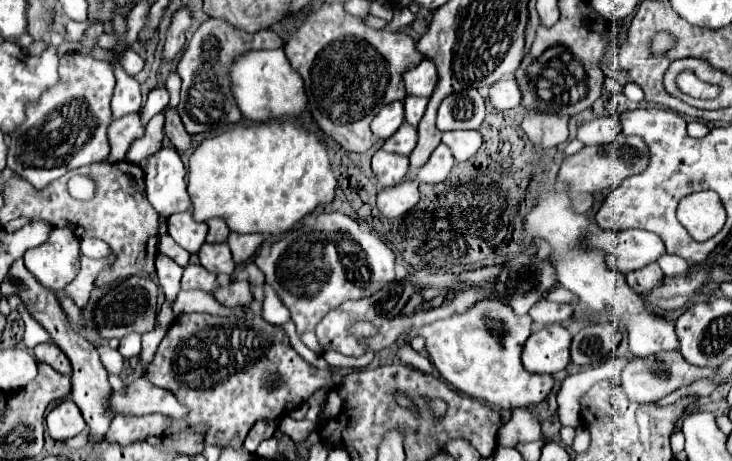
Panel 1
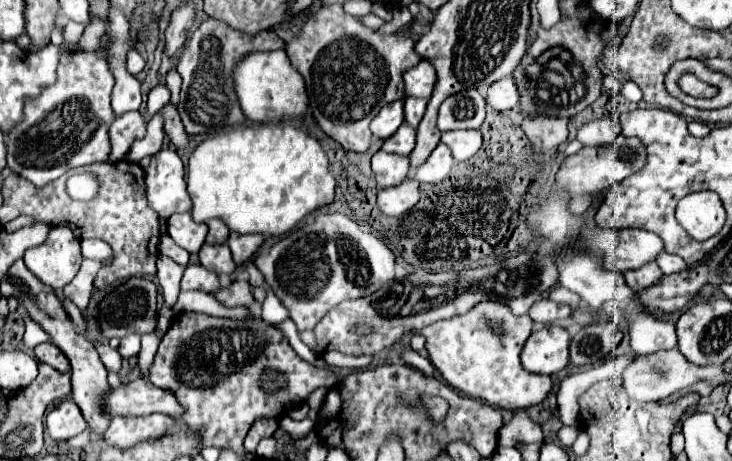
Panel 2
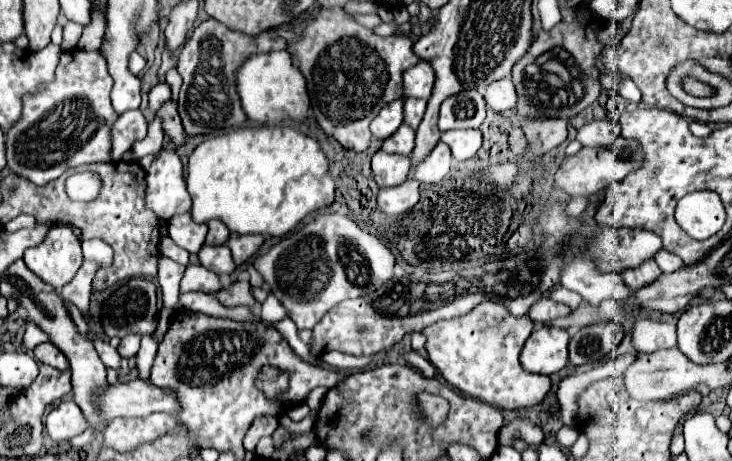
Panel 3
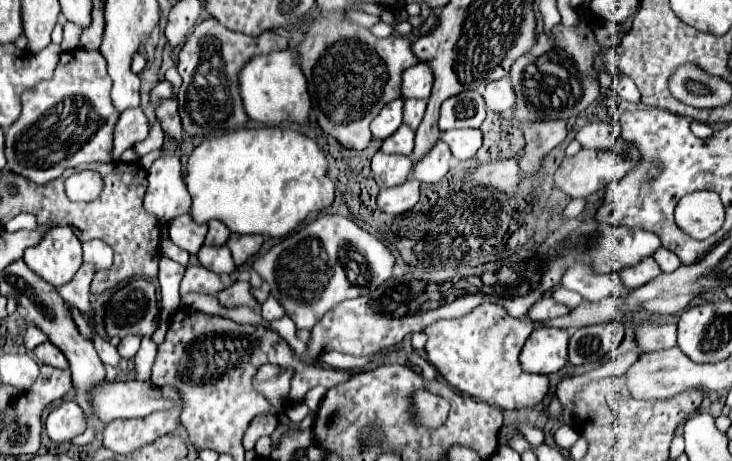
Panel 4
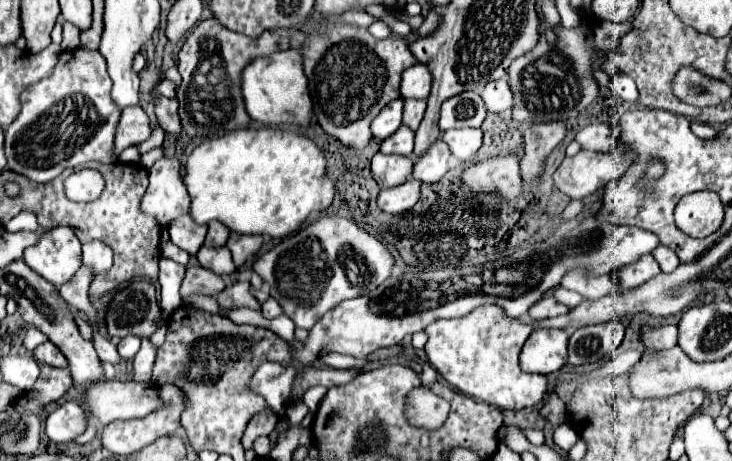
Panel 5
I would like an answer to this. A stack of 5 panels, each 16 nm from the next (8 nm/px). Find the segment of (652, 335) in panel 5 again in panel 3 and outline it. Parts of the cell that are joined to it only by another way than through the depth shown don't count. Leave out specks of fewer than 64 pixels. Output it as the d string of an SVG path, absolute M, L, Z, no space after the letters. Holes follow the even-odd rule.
M634 318L632 326L632 342L636 352L648 354L662 348L676 346L676 326L674 324L660 324L648 318Z

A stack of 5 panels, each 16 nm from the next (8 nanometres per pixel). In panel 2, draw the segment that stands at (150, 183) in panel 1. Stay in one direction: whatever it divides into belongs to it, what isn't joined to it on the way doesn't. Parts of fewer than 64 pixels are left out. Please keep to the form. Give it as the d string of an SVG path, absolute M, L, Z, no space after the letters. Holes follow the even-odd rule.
M160 150L146 168L146 200L162 220L192 208L186 192L184 166L174 150Z

